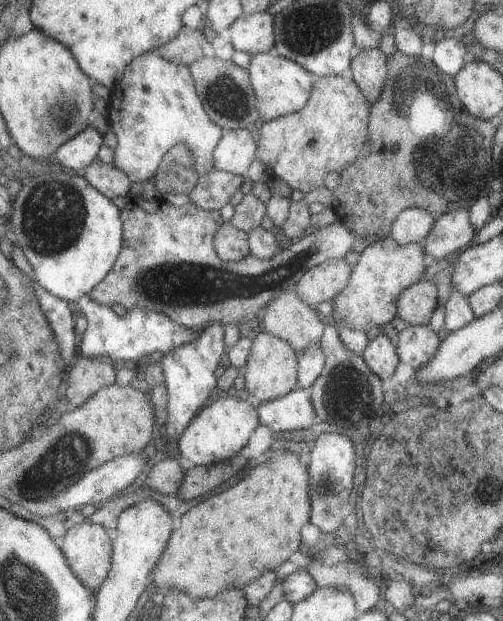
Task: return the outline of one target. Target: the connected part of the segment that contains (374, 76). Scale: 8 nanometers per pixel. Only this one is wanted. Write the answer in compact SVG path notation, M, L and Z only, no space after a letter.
M378 48L355 52L346 74L372 106L380 97L387 80L388 57Z

